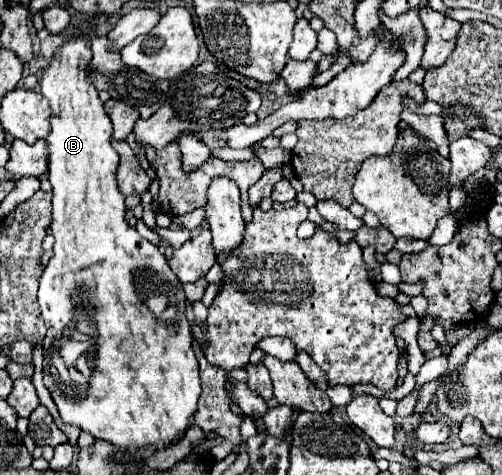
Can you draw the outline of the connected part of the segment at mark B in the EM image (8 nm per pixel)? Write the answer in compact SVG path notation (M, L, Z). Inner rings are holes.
M80 33L54 49L54 57L40 79L40 93L50 101L52 109L52 131L46 143L50 153L48 181L54 193L54 219L50 227L56 239L54 257L46 265L38 289L40 311L48 325L44 339L44 385L64 423L76 425L94 439L110 441L122 449L140 449L148 445L164 449L180 439L190 427L190 417L198 411L198 397L202 393L198 359L192 349L186 297L180 279L172 273L158 247L126 223L124 195L116 183L118 153L110 145L112 123L98 97L98 89L90 81L90 59L88 33ZM156 297L166 299L164 311L154 311L150 307L150 301ZM62 337L70 341L88 341L88 349L72 365L86 377L88 387L80 387L70 379L70 367L60 355Z

